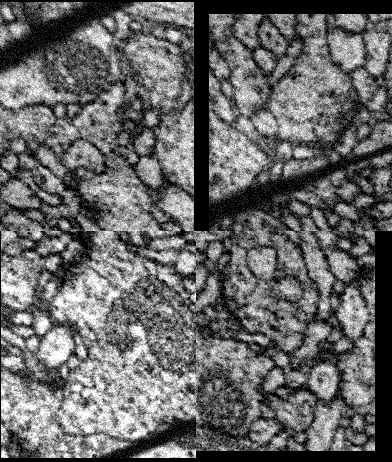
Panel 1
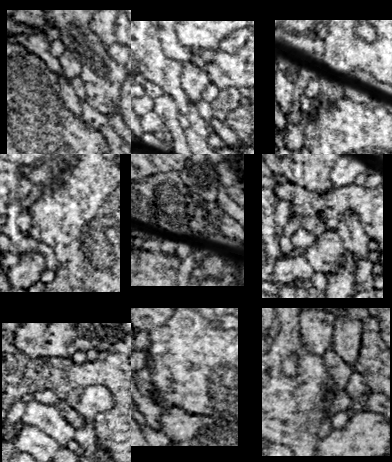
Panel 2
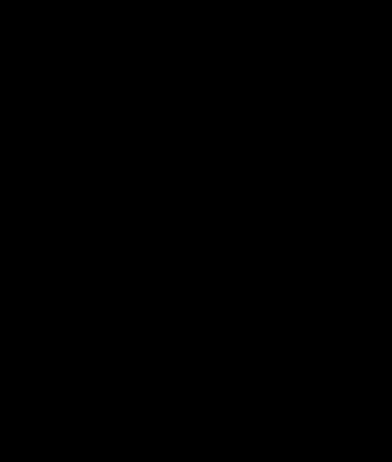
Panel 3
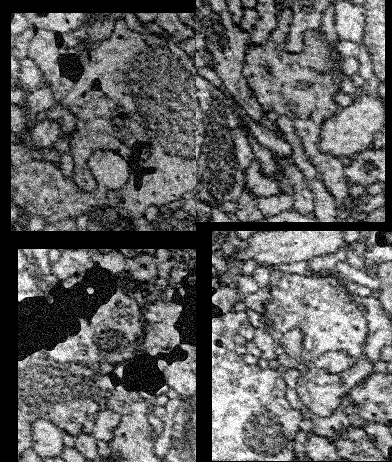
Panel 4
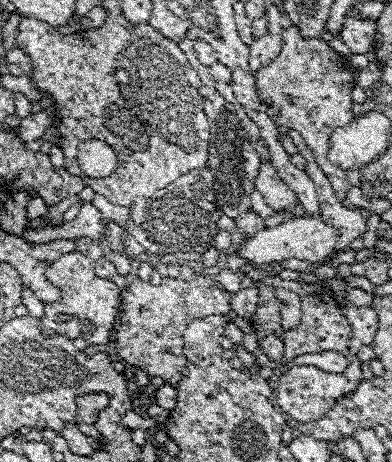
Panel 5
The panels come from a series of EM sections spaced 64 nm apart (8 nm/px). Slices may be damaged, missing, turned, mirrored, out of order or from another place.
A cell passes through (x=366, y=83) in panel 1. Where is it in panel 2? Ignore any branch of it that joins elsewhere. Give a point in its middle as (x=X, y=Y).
(x=341, y=372)

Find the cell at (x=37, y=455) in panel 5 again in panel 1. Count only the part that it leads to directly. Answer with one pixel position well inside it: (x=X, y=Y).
(x=18, y=195)

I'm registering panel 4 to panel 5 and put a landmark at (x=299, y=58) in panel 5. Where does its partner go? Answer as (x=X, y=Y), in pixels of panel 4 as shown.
(x=292, y=48)

